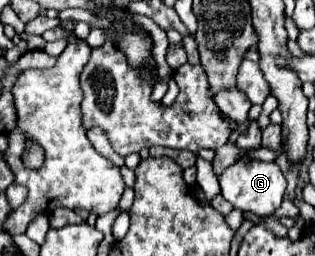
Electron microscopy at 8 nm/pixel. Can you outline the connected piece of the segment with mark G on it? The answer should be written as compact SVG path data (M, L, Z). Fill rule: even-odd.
M239 160L233 166L229 166L221 176L221 194L227 202L233 204L233 208L251 212L257 218L267 218L275 214L275 210L283 202L283 194L287 188L287 182L275 162L259 162L259 160Z

